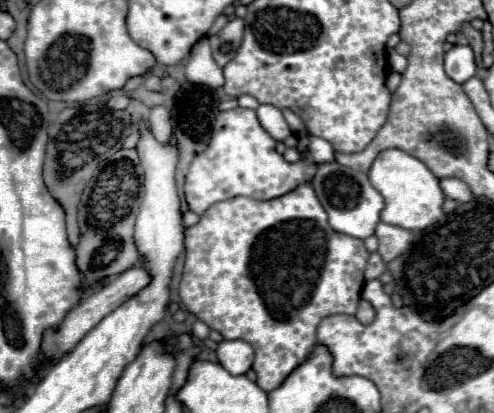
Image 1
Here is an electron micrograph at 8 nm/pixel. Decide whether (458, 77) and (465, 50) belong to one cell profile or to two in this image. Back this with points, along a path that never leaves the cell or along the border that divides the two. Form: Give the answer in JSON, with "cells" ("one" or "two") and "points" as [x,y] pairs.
{"cells":"one","points":[[459,76]]}

